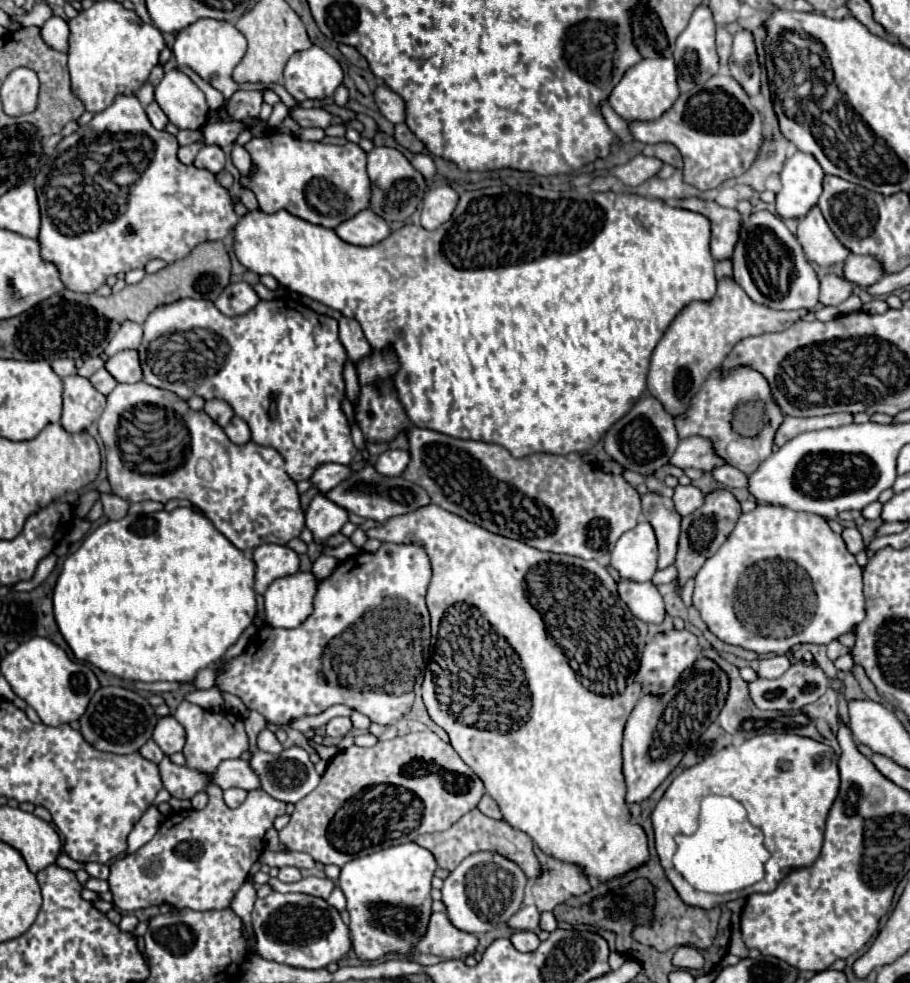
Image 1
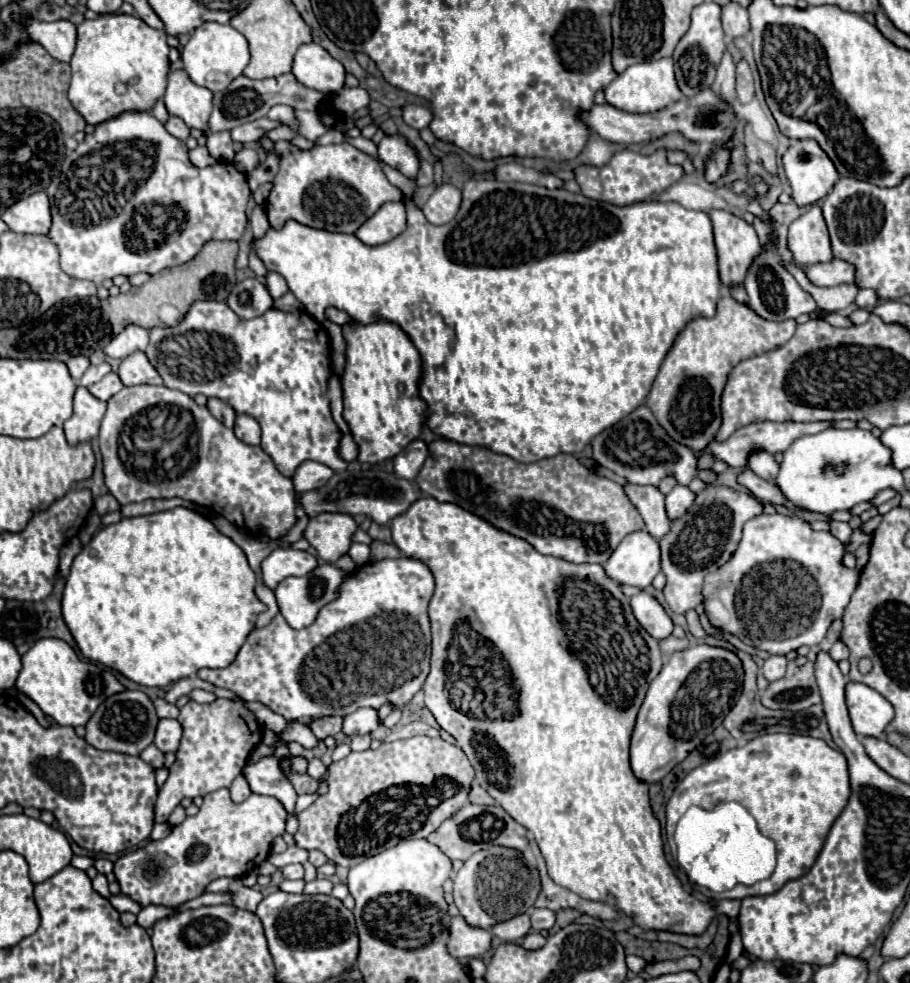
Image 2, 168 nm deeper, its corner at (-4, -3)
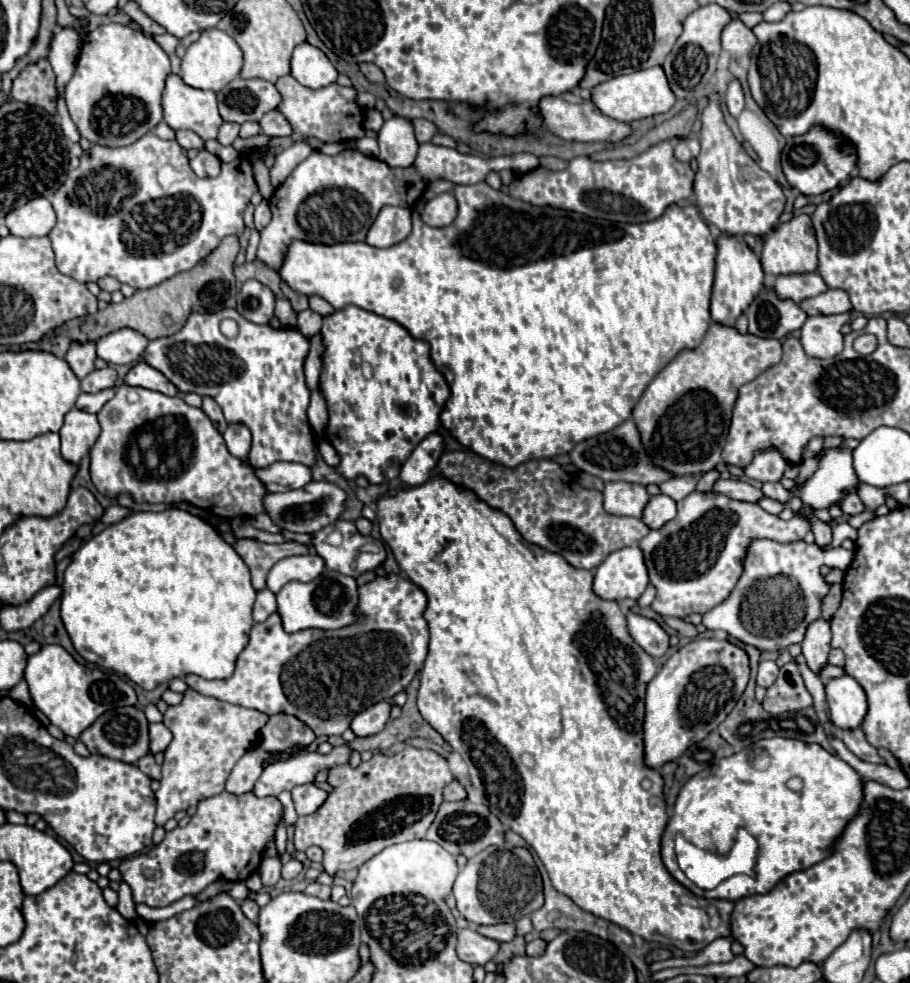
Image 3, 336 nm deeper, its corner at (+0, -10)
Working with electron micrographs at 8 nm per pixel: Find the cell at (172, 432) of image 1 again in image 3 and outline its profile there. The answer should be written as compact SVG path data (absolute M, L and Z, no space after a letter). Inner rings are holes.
M126 384L118 386L116 388L116 396L104 404L104 408L98 412L98 420L100 420L100 426L102 426L102 432L96 440L96 444L92 446L90 450L90 476L92 476L92 482L96 486L96 490L108 498L116 498L118 494L130 494L134 502L150 502L150 504L174 504L174 502L188 502L200 510L212 510L214 506L224 506L226 510L226 520L234 520L234 518L244 518L244 520L252 520L254 516L258 514L266 514L266 508L264 508L264 498L270 494L270 490L266 488L266 484L256 476L256 472L242 460L242 458L236 458L228 452L226 444L224 444L224 438L222 434L214 428L214 424L208 420L208 416L204 416L204 412L200 408L192 408L184 402L182 396L164 396L160 392L152 392L152 390L146 390L146 388L130 388Z

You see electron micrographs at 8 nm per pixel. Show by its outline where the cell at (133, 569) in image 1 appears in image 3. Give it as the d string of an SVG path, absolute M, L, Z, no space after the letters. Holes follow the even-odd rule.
M170 508L170 510L162 510L162 512L136 512L124 520L108 526L104 532L96 534L94 538L90 538L72 556L72 562L68 564L68 568L64 572L64 584L62 584L62 596L60 596L62 622L70 634L70 640L74 644L76 652L86 662L92 662L102 668L108 668L108 670L128 676L134 684L138 684L144 690L154 690L156 686L160 686L164 682L170 682L174 678L186 678L188 674L196 674L206 680L232 676L232 672L236 668L236 660L248 644L250 628L254 626L254 620L252 620L254 598L256 598L256 590L250 584L250 572L248 572L246 564L242 562L242 558L236 554L236 550L230 544L226 544L208 522L204 522L202 518L192 516L184 510L178 510L178 508Z

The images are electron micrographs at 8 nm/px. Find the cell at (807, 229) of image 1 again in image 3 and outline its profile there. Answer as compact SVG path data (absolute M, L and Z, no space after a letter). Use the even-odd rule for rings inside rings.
M808 214L794 216L790 222L784 222L776 230L772 230L764 242L760 260L762 260L764 272L774 274L774 276L816 272L818 270L818 244L816 244L816 234L814 234L810 216Z

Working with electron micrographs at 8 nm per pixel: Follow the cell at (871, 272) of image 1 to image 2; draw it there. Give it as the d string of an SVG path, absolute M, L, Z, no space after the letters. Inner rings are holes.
M840 259L808 265L804 269L804 273L806 273L808 281L816 287L834 287L834 285L842 285L842 283L854 283L854 267Z

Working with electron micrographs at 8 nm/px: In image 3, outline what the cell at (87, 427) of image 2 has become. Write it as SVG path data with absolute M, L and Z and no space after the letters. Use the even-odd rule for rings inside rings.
M72 408L64 418L64 426L60 428L64 460L78 464L80 458L88 454L98 434L100 434L98 416Z

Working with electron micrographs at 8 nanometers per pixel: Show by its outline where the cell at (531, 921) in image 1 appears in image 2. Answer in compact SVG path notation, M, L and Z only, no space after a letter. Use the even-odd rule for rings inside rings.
M522 913L522 915L516 915L508 921L502 921L500 925L494 925L492 929L492 935L500 937L502 941L516 941L516 939L522 939L530 933L530 915L528 913Z

